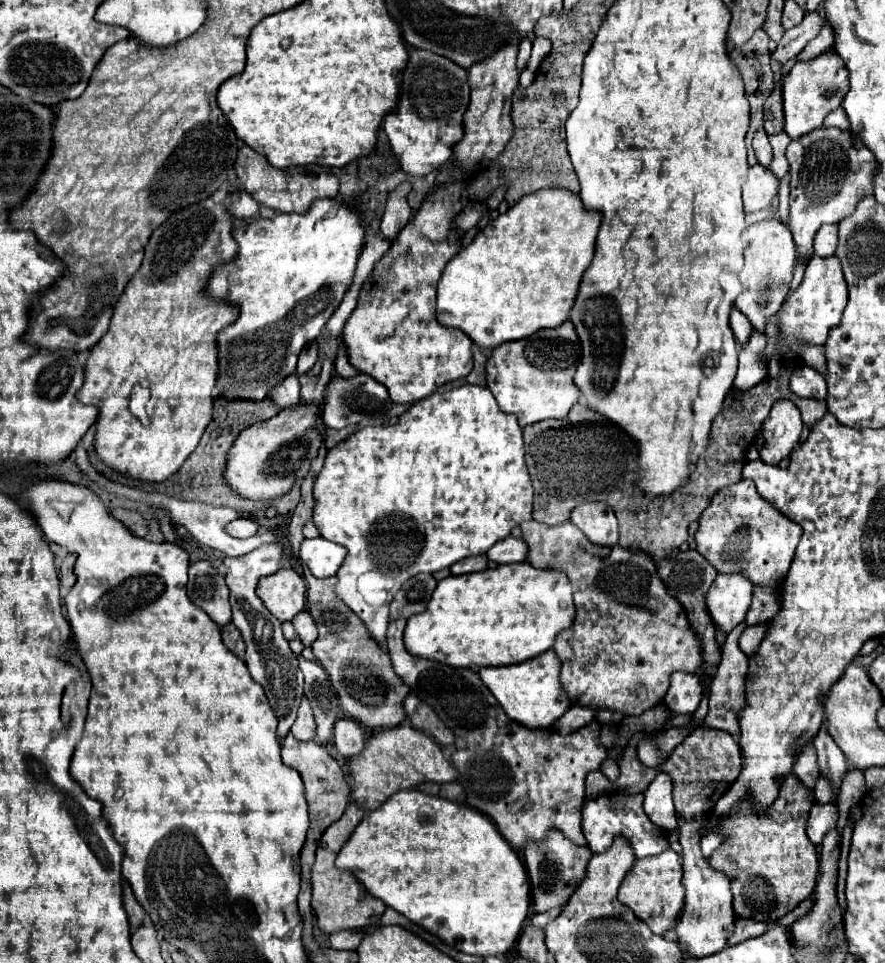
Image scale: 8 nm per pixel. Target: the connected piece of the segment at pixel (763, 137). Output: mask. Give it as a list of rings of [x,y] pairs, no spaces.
[[[759,129],[753,137],[753,149],[755,149],[755,155],[759,159],[759,165],[763,167],[769,167],[769,163],[773,161],[773,151],[771,151],[771,145],[767,141],[767,133],[765,129]]]

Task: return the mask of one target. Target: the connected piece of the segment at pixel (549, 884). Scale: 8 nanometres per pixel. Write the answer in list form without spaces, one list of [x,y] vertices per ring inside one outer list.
[[[549,831],[543,841],[531,841],[525,847],[525,865],[529,871],[533,903],[537,913],[545,913],[549,909],[561,909],[579,887],[585,877],[587,863],[593,857],[593,851],[587,845],[573,845],[561,831]]]

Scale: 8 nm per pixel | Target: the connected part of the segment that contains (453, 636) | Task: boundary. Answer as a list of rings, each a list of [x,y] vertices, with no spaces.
[[[513,563],[513,565],[499,565],[495,569],[485,569],[485,571],[479,571],[479,573],[467,573],[467,575],[451,575],[443,581],[439,581],[437,589],[433,591],[431,595],[431,601],[427,603],[427,609],[419,615],[411,615],[407,619],[407,627],[405,627],[405,649],[411,653],[411,655],[417,655],[421,659],[433,659],[437,663],[445,663],[445,665],[451,665],[451,667],[457,667],[457,669],[473,669],[473,671],[479,671],[483,667],[503,667],[503,665],[515,665],[515,663],[523,663],[531,657],[537,657],[541,655],[543,651],[551,649],[553,647],[553,641],[557,637],[559,631],[567,629],[569,625],[573,623],[573,591],[571,591],[571,585],[569,585],[569,579],[563,571],[553,571],[553,569],[535,569],[533,565],[529,563]]]

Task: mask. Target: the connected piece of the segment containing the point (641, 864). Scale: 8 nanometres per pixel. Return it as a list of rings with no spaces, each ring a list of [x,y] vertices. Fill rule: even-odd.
[[[667,849],[661,855],[649,859],[637,859],[619,887],[619,901],[629,907],[639,919],[643,919],[655,935],[665,935],[667,931],[675,929],[681,909],[685,905],[685,889],[681,885],[681,877],[683,867],[679,855],[673,849]]]

